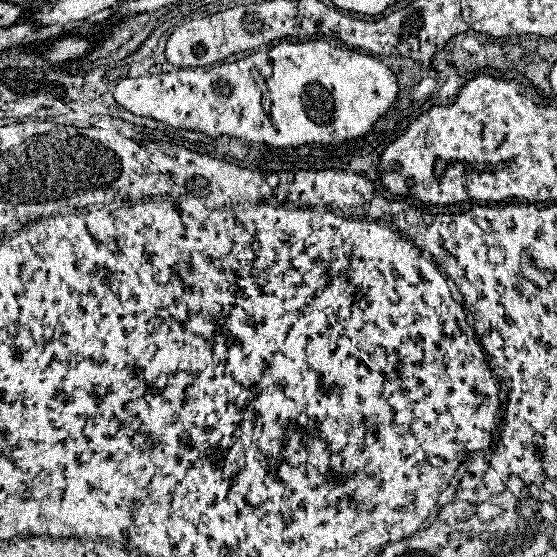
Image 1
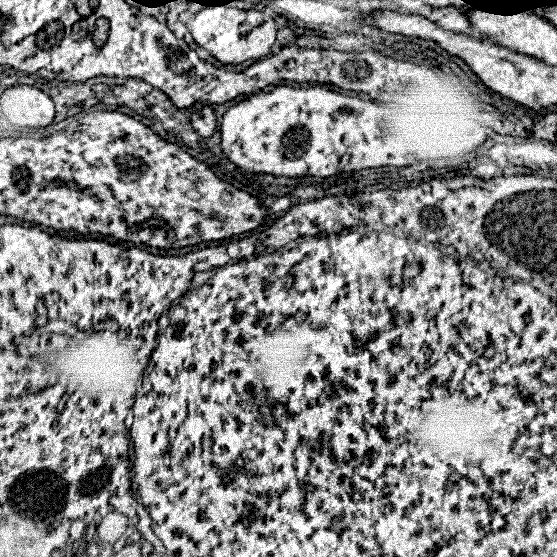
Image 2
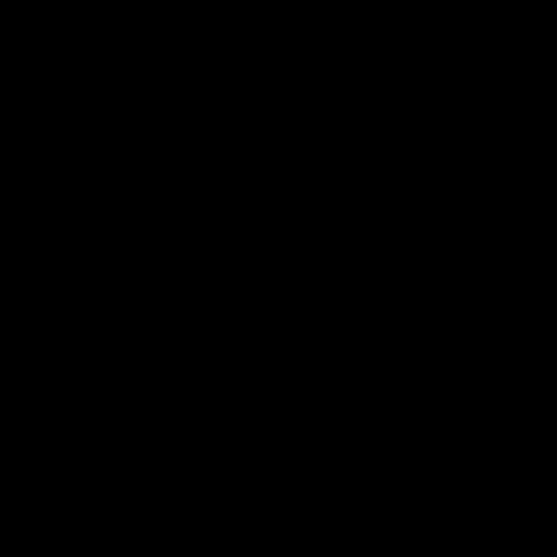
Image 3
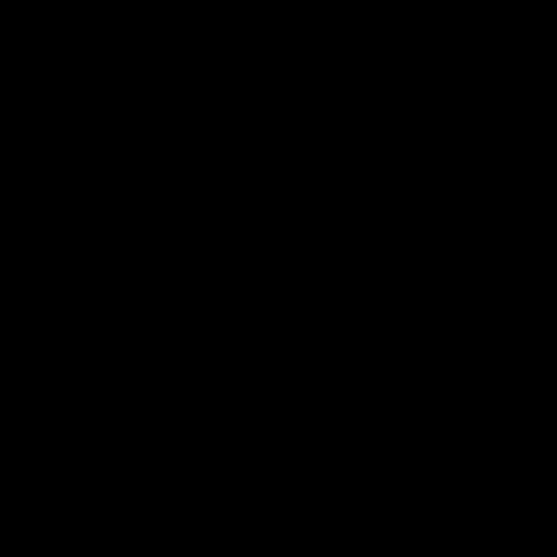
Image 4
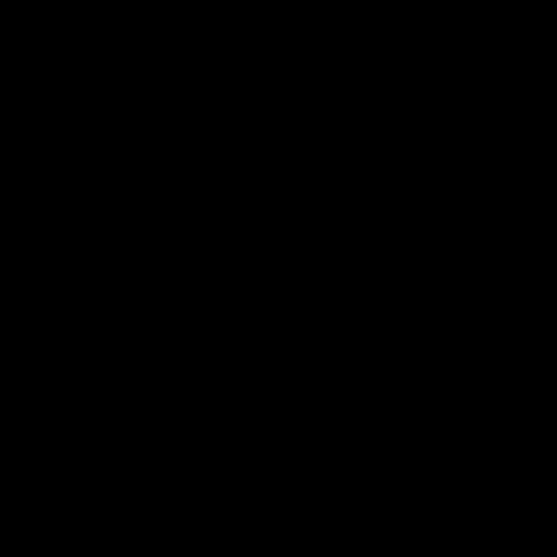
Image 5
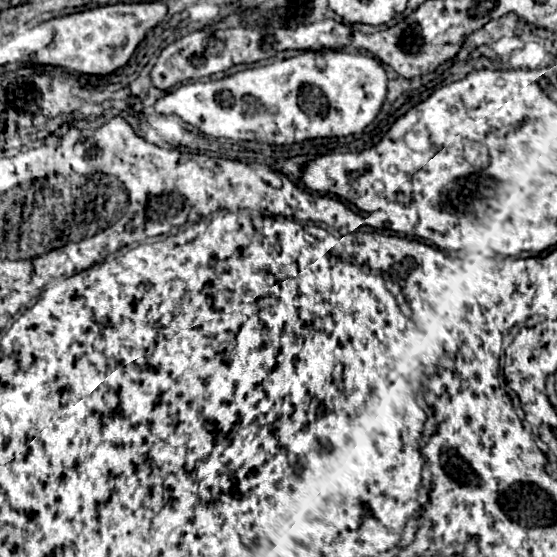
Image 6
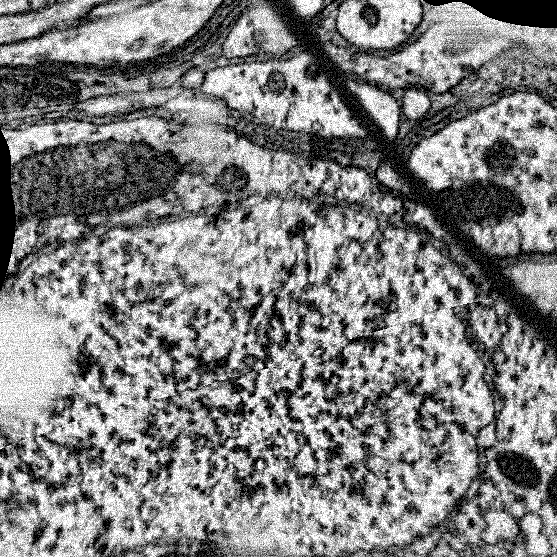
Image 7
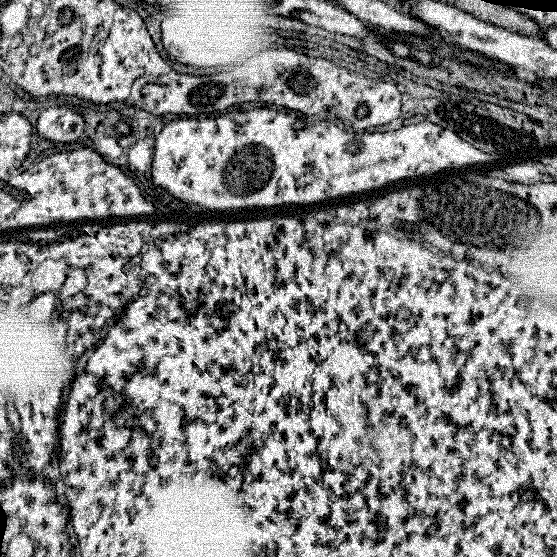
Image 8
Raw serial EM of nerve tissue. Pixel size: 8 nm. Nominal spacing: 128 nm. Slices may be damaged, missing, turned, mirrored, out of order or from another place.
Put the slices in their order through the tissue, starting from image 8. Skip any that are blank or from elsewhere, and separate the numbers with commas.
8, 1, 2, 7, 6

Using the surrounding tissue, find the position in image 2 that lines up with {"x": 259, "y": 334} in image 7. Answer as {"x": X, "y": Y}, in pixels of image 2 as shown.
{"x": 384, "y": 364}

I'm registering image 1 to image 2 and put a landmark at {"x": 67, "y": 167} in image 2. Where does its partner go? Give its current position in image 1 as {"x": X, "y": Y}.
{"x": 536, "y": 133}

